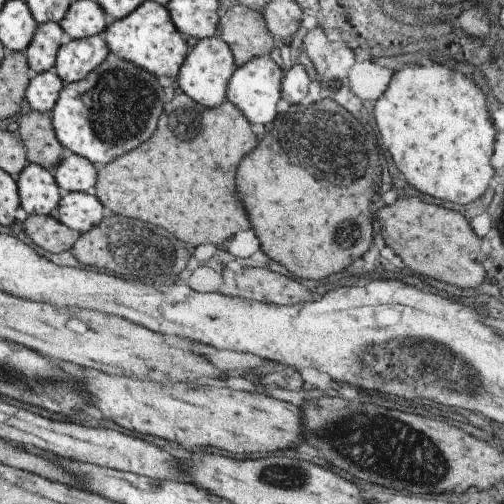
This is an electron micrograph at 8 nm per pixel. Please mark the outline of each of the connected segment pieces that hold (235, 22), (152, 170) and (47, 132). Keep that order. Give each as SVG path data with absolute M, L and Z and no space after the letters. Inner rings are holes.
M249 6L230 7L219 18L219 30L231 48L236 66L245 65L256 57L268 58L272 49L280 45L267 27L263 14Z
M186 93L175 94L166 104L158 130L136 150L127 152L98 171L96 198L105 206L107 212L123 214L124 217L140 218L170 230L178 240L192 246L198 244L220 244L234 236L238 230L248 230L250 220L244 210L242 200L236 194L234 174L240 160L250 154L258 140L250 130L251 122L242 111L230 101L220 106L208 108L199 105Z
M31 111L24 114L18 122L19 127L16 132L26 145L28 162L39 164L54 175L59 164L65 158L64 147L57 139L52 118L47 113Z

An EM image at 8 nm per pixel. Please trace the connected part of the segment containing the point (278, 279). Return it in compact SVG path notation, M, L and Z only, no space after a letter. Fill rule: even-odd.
M226 266L220 292L222 290L230 296L266 304L296 304L312 300L308 288L304 288L298 280L292 280L268 268L242 267L242 270L235 272Z

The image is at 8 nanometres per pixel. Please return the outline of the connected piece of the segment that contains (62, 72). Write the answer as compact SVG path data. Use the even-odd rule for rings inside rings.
M102 35L73 39L60 47L54 70L64 85L75 83L86 78L109 54L107 42Z

